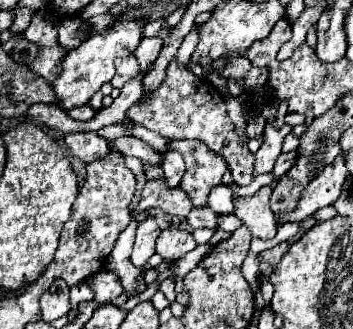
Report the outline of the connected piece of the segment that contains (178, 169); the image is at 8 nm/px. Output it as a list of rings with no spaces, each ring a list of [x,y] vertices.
[[[166,153],[164,161],[162,161],[162,169],[166,175],[166,185],[170,189],[178,187],[182,175],[184,175],[184,159],[180,153]]]

